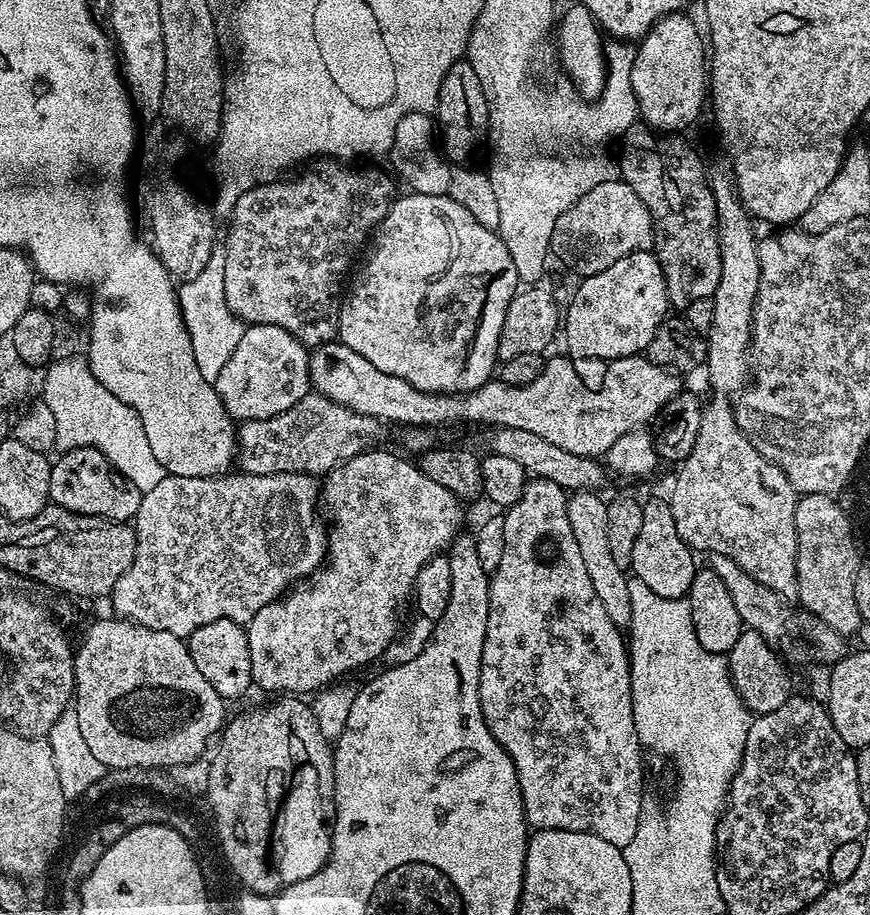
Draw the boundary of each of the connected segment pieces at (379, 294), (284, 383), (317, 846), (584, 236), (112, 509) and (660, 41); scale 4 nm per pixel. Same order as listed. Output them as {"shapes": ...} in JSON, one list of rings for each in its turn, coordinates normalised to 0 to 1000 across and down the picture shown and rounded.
{"shapes":[[[[479,210],[463,213],[456,219],[454,215],[447,222],[445,234],[437,239],[430,254],[431,262],[433,261],[432,268],[429,269],[423,285],[415,291],[409,307],[405,313],[402,310],[399,316],[397,328],[400,329],[400,332],[393,334],[393,372],[391,375],[402,378],[402,383],[416,387],[416,391],[421,391],[421,396],[428,397],[429,400],[434,400],[434,404],[439,404],[444,409],[453,409],[453,413],[462,413],[467,417],[471,417],[471,422],[486,428],[513,428],[516,431],[543,428],[567,414],[568,403],[572,398],[570,383],[575,373],[577,352],[582,348],[582,339],[595,315],[593,291],[571,255],[549,244],[545,234],[540,234],[540,230],[536,230],[536,225],[522,221],[518,214],[500,214]]],[[[287,354],[280,360],[277,372],[269,378],[268,386],[255,400],[253,407],[246,411],[248,428],[255,435],[255,442],[262,454],[271,461],[287,459],[305,459],[315,457],[333,444],[338,444],[359,424],[359,410],[354,399],[355,381],[346,372],[338,369],[324,356],[314,354]]],[[[356,834],[340,839],[313,904],[310,942],[314,952],[318,953],[323,965],[328,967],[340,966],[359,958],[376,944],[382,932],[378,904],[368,896],[368,848],[369,840]]],[[[716,197],[695,199],[683,203],[677,211],[669,213],[653,230],[637,243],[633,260],[633,279],[645,284],[657,297],[663,297],[663,303],[682,302],[697,291],[706,291],[710,282],[720,282],[720,278],[745,273],[752,267],[752,242],[749,235],[743,230],[738,216],[724,208],[724,203]]],[[[80,490],[68,497],[63,499],[57,514],[55,545],[59,550],[95,564],[111,564],[118,568],[147,570],[155,566],[163,539],[110,490]]],[[[785,12],[771,13],[768,17],[762,17],[760,22],[740,38],[739,44],[730,49],[729,60],[726,62],[726,75],[724,77],[724,90],[729,94],[729,103],[731,104],[731,116],[733,119],[733,127],[739,134],[744,136],[746,140],[753,142],[759,146],[777,146],[786,140],[790,136],[795,136],[805,127],[805,121],[810,121],[811,110],[816,105],[816,66],[811,60],[811,44],[805,40],[805,31],[794,22],[793,19],[786,17]]]]}

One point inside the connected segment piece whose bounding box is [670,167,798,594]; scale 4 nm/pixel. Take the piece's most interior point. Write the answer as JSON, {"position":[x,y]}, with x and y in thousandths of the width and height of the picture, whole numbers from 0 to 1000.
{"position":[837,544]}

